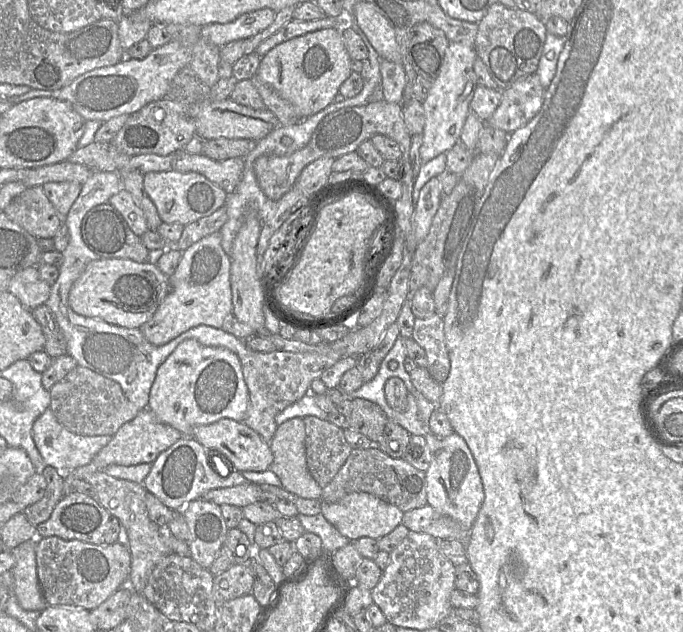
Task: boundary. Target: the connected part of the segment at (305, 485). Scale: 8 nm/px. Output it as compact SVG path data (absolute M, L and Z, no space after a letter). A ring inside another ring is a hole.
M292 418L279 425L269 443L273 462L269 468L281 481L281 487L301 498L319 499L322 488L311 476L306 463L305 426L302 418Z

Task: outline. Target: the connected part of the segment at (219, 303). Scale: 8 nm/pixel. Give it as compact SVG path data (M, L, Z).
M218 231L203 237L182 252L175 272L169 276L168 294L152 318L138 329L140 329L145 339L152 345L161 346L198 325L221 328L225 318L231 313L230 257L221 246L221 234Z

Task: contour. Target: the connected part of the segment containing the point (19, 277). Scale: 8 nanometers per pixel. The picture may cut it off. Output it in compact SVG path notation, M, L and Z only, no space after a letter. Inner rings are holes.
M31 266L12 277L8 285L8 292L16 296L26 309L33 310L46 303L51 287L41 278L38 267Z

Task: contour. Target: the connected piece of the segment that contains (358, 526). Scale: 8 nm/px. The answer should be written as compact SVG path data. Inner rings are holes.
M366 492L350 493L335 503L321 502L321 513L350 541L355 541L361 537L379 539L390 533L399 524L402 524L404 515L395 505Z

